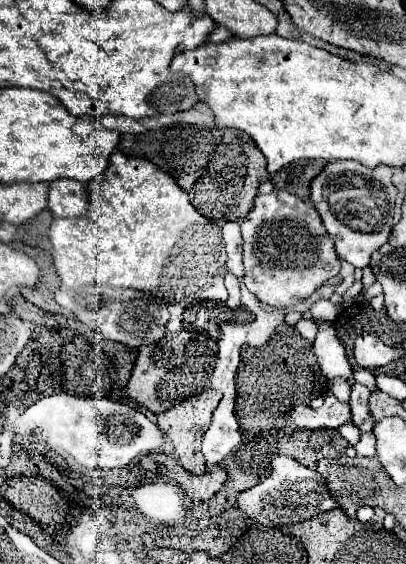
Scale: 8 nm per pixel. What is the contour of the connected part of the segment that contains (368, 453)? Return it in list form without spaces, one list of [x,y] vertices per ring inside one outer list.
[[[373,430],[361,434],[359,442],[355,444],[355,450],[357,450],[357,456],[365,456],[365,458],[375,456],[375,434],[373,434]]]

